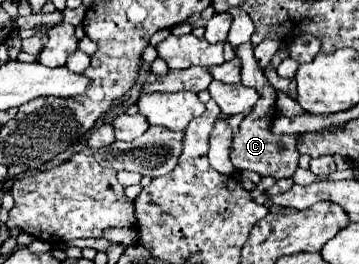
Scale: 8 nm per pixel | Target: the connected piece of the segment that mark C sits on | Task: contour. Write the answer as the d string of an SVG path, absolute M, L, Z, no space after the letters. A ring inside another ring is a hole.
M246 43L244 47L238 47L236 57L240 57L240 61L242 61L242 85L254 87L260 93L260 99L256 101L254 109L240 123L238 133L234 133L234 143L232 143L232 151L230 151L232 165L236 169L248 169L248 171L256 171L258 175L272 175L276 179L292 177L298 167L298 157L300 157L300 153L296 149L298 135L272 131L272 121L274 121L272 109L276 109L274 107L276 105L276 91L270 87L268 79L264 77L262 69L258 67L254 53L252 53L252 45Z

